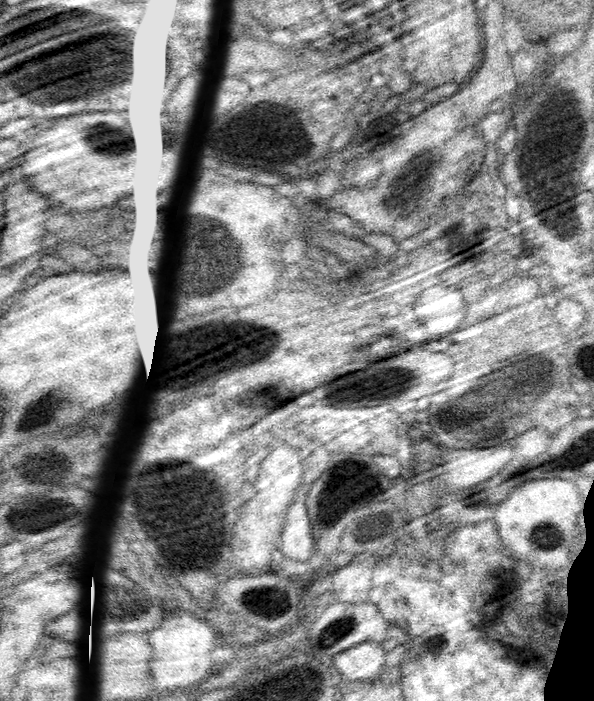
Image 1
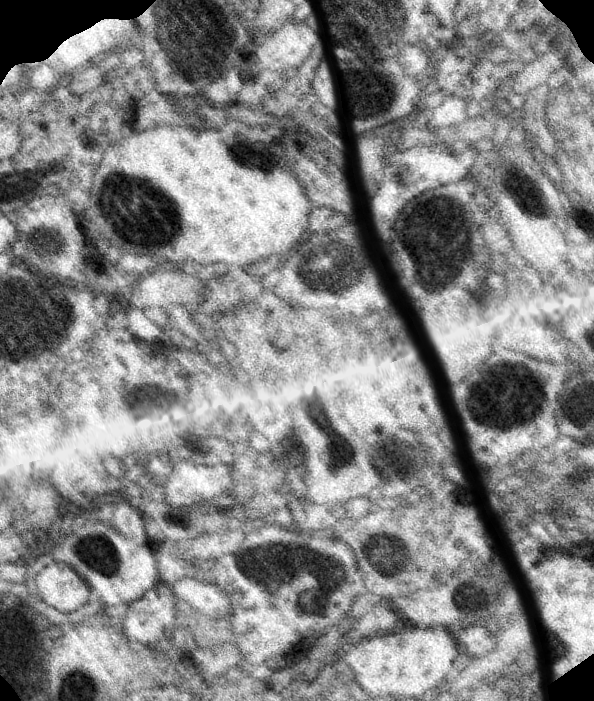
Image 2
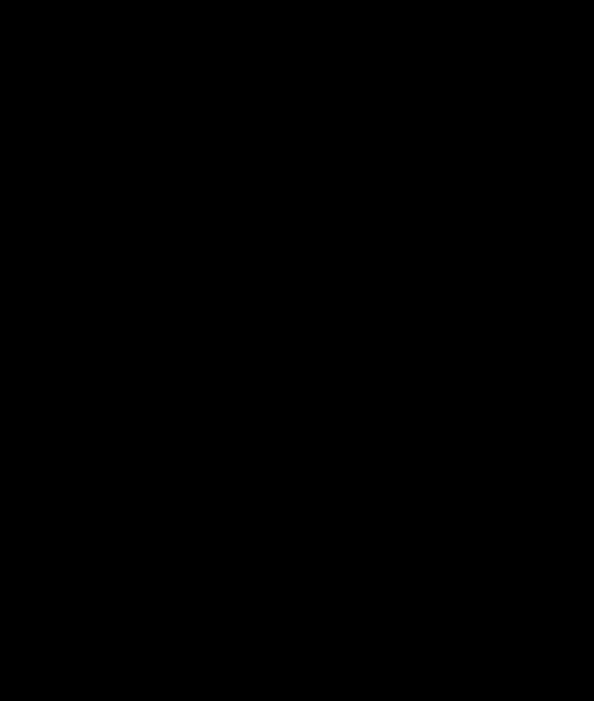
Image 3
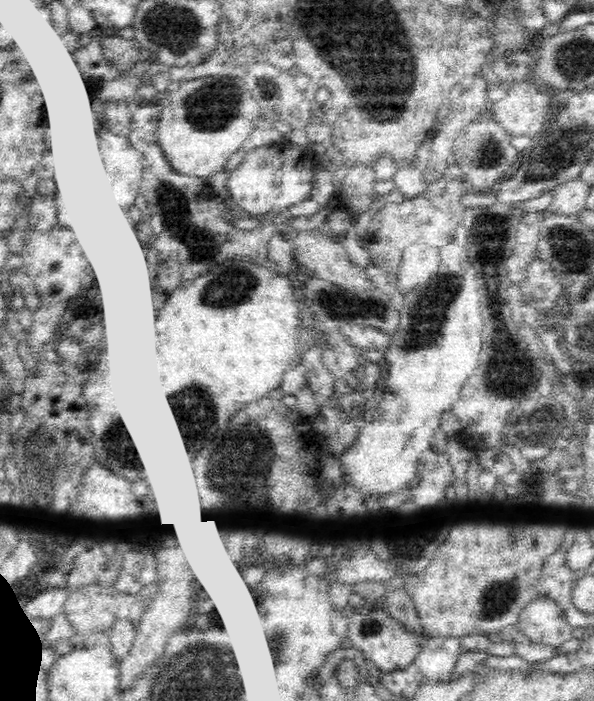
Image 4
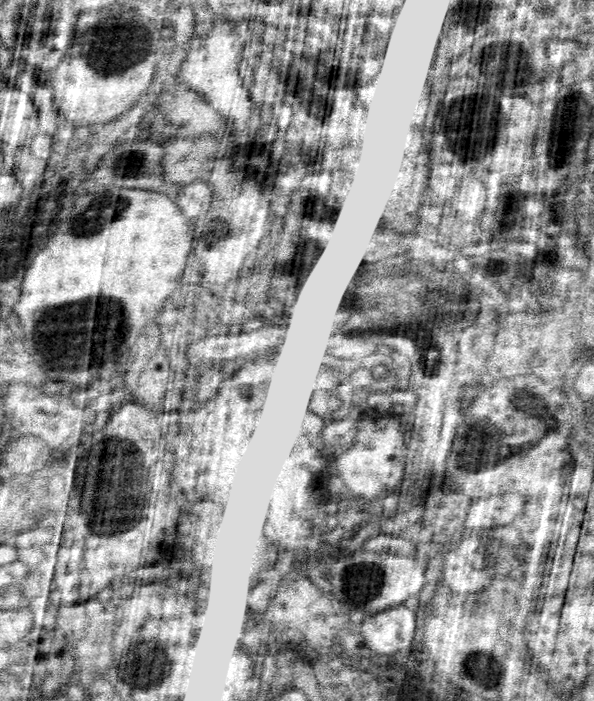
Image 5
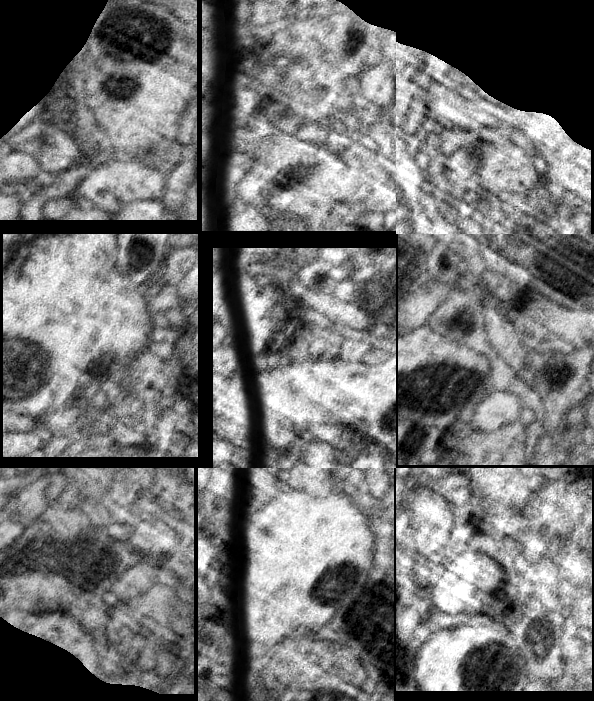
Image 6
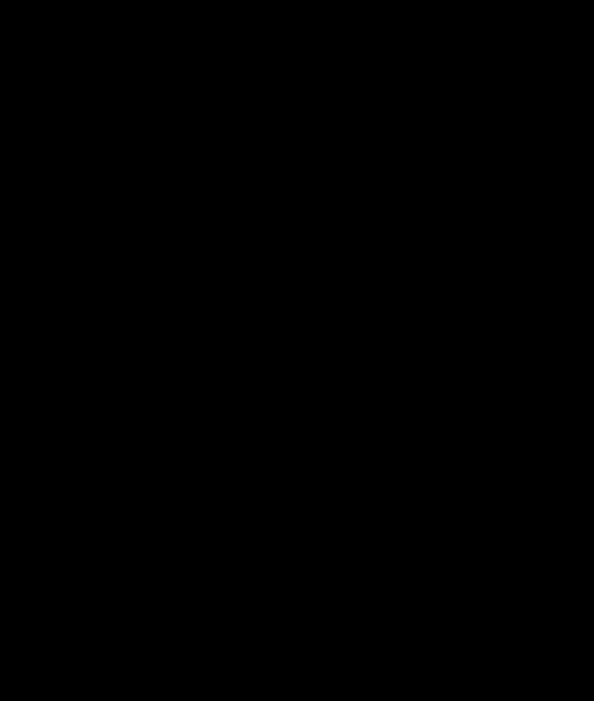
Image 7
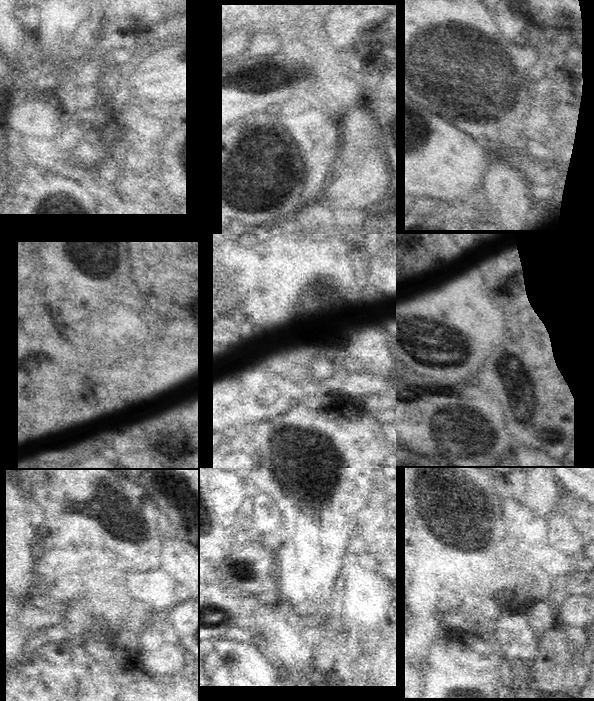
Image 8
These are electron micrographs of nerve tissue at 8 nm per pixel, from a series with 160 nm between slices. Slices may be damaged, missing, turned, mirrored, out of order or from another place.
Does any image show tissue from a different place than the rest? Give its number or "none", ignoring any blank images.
none

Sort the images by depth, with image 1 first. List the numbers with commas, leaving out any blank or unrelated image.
1, 8, 2, 5, 6, 4

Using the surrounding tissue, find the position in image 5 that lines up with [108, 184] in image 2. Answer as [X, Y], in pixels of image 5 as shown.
[40, 349]

